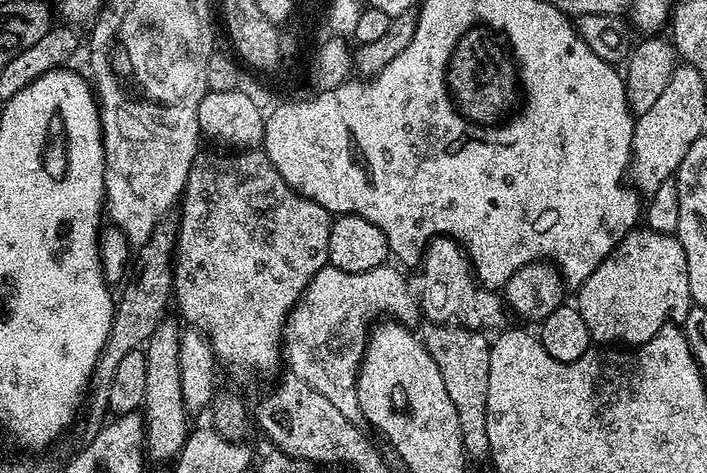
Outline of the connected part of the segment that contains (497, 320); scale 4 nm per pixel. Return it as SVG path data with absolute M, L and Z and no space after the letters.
M435 236L428 241L415 273L417 276L410 280L410 291L416 298L419 315L425 316L423 319L429 324L460 325L481 333L488 328L503 329L509 323L510 312L501 293L481 286L467 255L460 250L452 252L452 248L451 236Z

